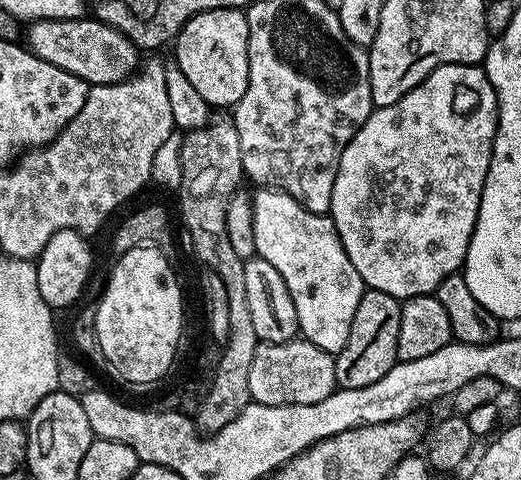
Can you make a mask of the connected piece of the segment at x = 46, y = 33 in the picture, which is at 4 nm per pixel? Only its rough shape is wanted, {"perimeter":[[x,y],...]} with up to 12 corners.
{"perimeter":[[92,16],[35,21],[30,53],[90,86],[126,81],[137,46]]}

